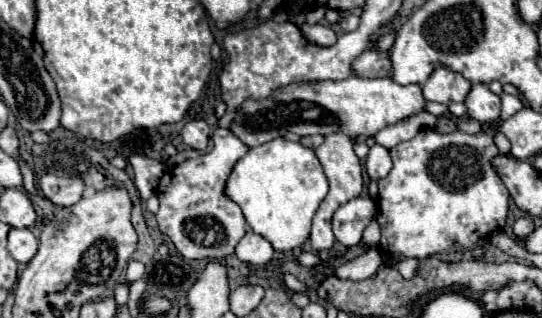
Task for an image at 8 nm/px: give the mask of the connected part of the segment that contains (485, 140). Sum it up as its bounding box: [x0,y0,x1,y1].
[378,95,524,259]

